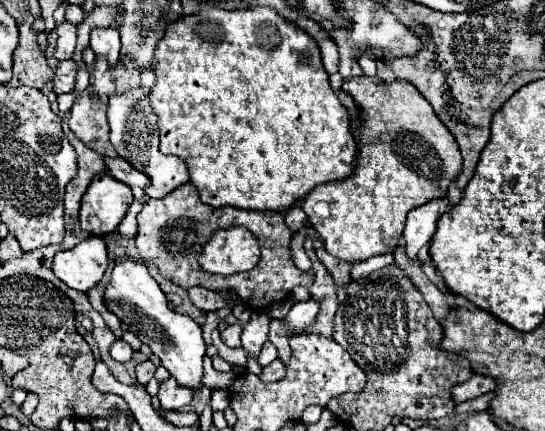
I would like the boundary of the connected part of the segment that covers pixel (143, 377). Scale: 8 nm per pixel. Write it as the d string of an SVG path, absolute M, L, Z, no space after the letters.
M145 360L135 366L135 378L137 378L137 384L141 386L145 386L153 378L153 374L155 374L155 364L151 360Z

